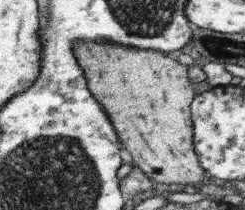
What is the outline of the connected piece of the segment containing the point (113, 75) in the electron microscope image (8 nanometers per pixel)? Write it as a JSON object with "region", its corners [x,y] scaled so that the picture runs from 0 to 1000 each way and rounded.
{"region":[[[429,190],[318,195],[294,214],[294,238],[339,333],[363,433],[441,543],[502,710],[580,824],[592,824],[624,876],[739,876],[751,905],[776,910],[812,886],[841,824],[812,781],[784,681],[776,500],[804,448],[780,410],[780,381],[763,371],[771,310],[755,314],[641,238],[531,229]]]}

